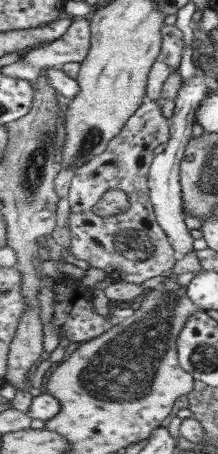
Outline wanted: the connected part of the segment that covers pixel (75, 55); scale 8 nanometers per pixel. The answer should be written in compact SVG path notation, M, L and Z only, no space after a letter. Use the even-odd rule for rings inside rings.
M73 19L65 34L57 40L35 46L19 58L36 68L62 66L66 62L84 62L90 48L90 21Z

